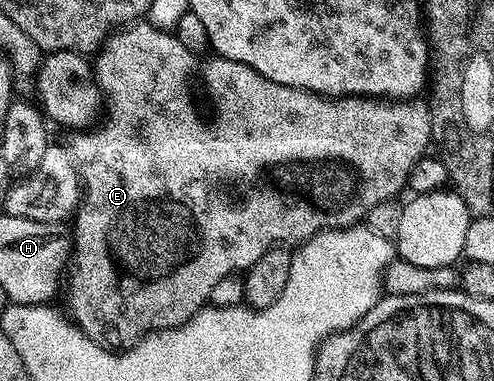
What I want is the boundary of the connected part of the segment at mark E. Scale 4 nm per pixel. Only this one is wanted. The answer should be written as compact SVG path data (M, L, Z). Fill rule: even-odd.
M135 23L111 33L96 54L98 62L95 60L92 65L92 73L102 90L108 113L110 109L110 118L103 129L83 132L75 136L78 138L72 144L74 162L78 164L84 192L72 221L72 241L76 248L68 273L69 312L83 333L111 351L129 349L131 345L137 345L145 334L183 325L209 302L212 289L220 279L250 269L252 263L264 255L264 251L275 247L297 247L324 229L344 229L359 224L368 211L376 207L376 203L393 201L401 189L407 188L409 172L421 157L427 156L432 145L426 133L414 133L414 129L418 129L418 121L426 121L426 116L430 114L429 104L425 100L322 97L318 93L272 83L272 79L264 79L252 71L252 67L227 57L210 55L206 59L198 70L194 70L194 64L200 61L199 54L188 51L188 47L184 47L184 43L180 43L173 32L155 29L149 23ZM386 129L410 129L410 133L386 133ZM294 133L322 133L322 137L306 137L306 141L322 141L322 145L290 145L290 141L298 141ZM354 141L370 141L370 145L354 145ZM262 165L270 165L270 173L266 173L266 177L270 177L270 181L274 181L274 177L282 177L278 185L282 185L282 189L290 189L290 193L262 193L262 209L258 209L258 189L262 189L262 173L258 173L258 169L262 169ZM266 197L270 197L270 205L274 205L274 209L266 209Z

